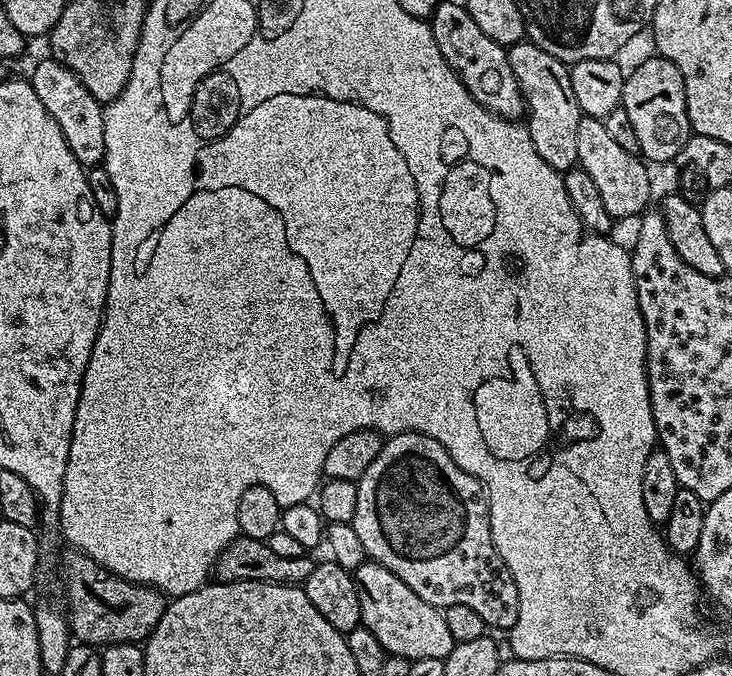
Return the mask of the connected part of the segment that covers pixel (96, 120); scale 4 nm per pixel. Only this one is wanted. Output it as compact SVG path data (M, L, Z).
M51 58L37 62L36 69L33 70L32 76L30 75L30 83L42 106L46 106L46 114L50 114L50 118L58 122L58 130L62 130L62 138L66 138L70 154L78 158L85 170L103 165L106 154L105 105L98 103L90 94L90 90L86 90L86 86L78 82L72 70Z

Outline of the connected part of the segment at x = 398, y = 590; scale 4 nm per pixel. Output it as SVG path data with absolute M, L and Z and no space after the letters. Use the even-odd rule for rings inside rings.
M368 558L356 567L354 573L358 590L360 622L374 634L380 647L389 656L401 656L407 660L438 658L444 660L450 654L453 640L443 611L430 602L422 602L402 578L398 578L386 566Z

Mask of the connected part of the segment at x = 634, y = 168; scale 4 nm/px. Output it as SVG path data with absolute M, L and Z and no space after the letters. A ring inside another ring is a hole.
M581 115L578 122L578 164L586 170L586 174L590 174L606 210L614 218L636 218L649 207L648 199L652 196L652 180L648 177L649 165L637 153L622 150L622 146L618 146L618 142L614 142L612 135L607 132L603 120Z

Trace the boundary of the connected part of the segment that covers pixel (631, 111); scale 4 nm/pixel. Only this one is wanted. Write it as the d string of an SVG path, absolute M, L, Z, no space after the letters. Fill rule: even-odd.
M652 54L649 60L642 61L633 72L625 75L622 107L630 117L634 134L638 134L639 155L653 165L675 161L690 135L686 90L678 66L659 54Z

